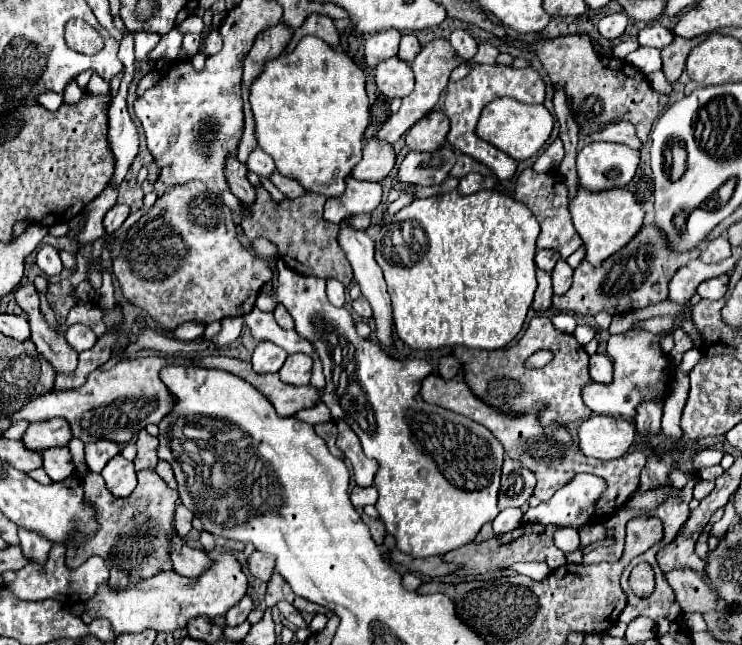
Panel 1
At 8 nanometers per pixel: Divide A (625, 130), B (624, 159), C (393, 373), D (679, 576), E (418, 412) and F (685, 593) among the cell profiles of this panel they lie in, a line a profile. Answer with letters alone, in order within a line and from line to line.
A
B
C E
D F

